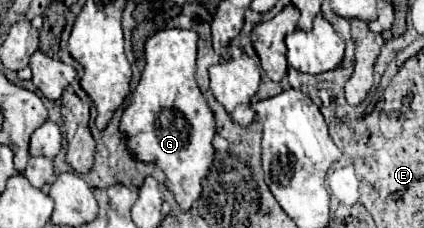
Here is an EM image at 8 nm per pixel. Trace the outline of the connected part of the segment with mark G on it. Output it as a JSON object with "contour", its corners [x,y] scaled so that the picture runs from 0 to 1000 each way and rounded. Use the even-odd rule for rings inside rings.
{"contour":[[[387,127],[344,180],[344,294],[283,539],[302,592],[307,671],[330,706],[363,706],[387,750],[396,820],[434,925],[476,846],[476,785],[505,697],[500,601],[509,583],[505,504],[458,346],[462,180],[467,154],[453,127]]]}

